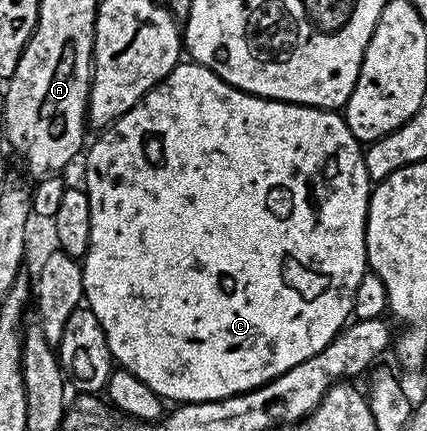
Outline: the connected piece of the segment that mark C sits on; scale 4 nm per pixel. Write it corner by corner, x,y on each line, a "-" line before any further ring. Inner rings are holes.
181,63
175,65
137,105
130,107
130,111
123,113
115,123
107,126
101,133
104,134
93,145
91,142
87,146
86,156
83,158
83,161
85,161
82,188
90,199
90,247
88,248
88,254
82,258
84,301
87,308
94,311
98,323
102,323
102,331
106,335
106,343
112,352
113,362
119,368
130,371
130,375
142,379
142,383
146,383
146,387
150,387
150,391
154,391
165,402
217,401
218,399
233,397
239,393
248,393
252,389
257,389
260,385
265,385
267,381
281,377
286,371
298,367
298,363
318,355
318,351
325,349
335,339
337,333
345,328
346,322
352,317
354,291
358,287
358,279
362,279
368,263
364,228
368,222
370,182
361,142
356,140
356,137
350,131
350,127
345,123
339,112
331,109
316,109
312,105
295,105
289,101
271,101
269,97
256,97
252,93
243,93
230,83
226,83
218,74
210,71
204,65

